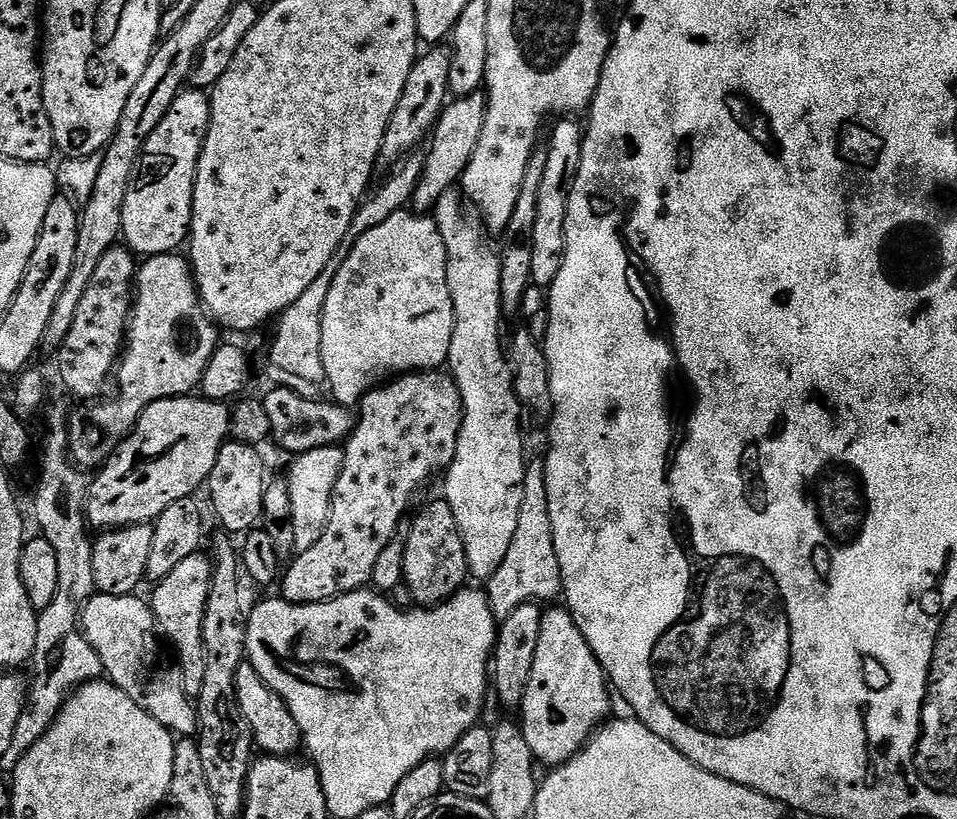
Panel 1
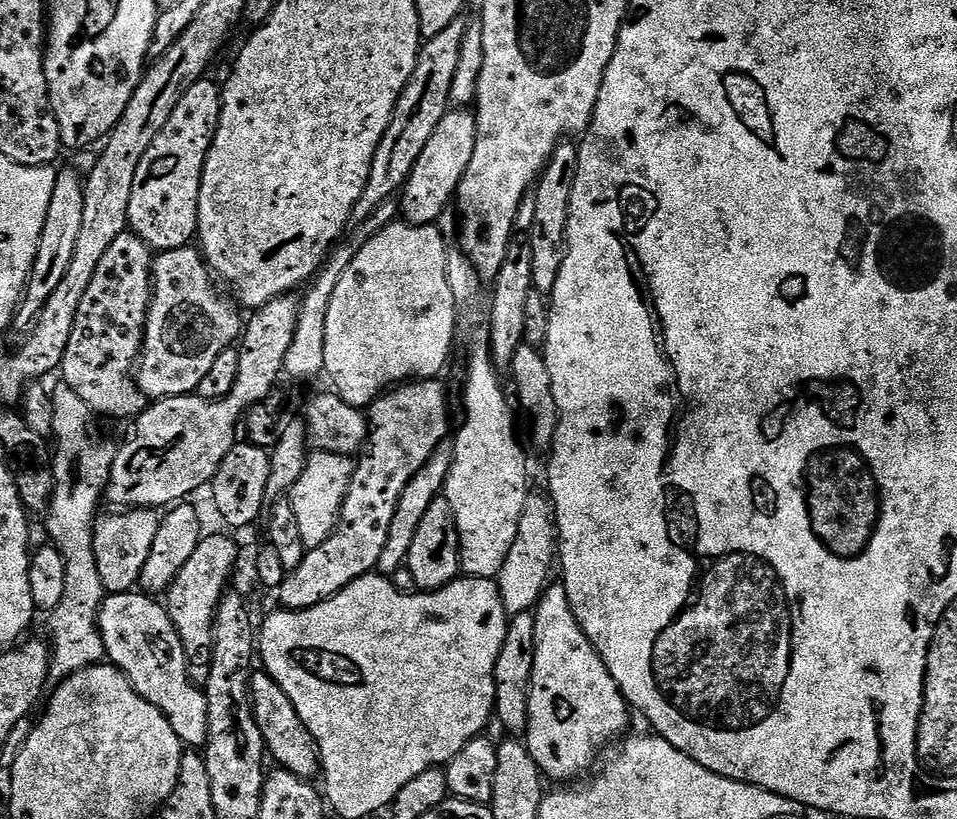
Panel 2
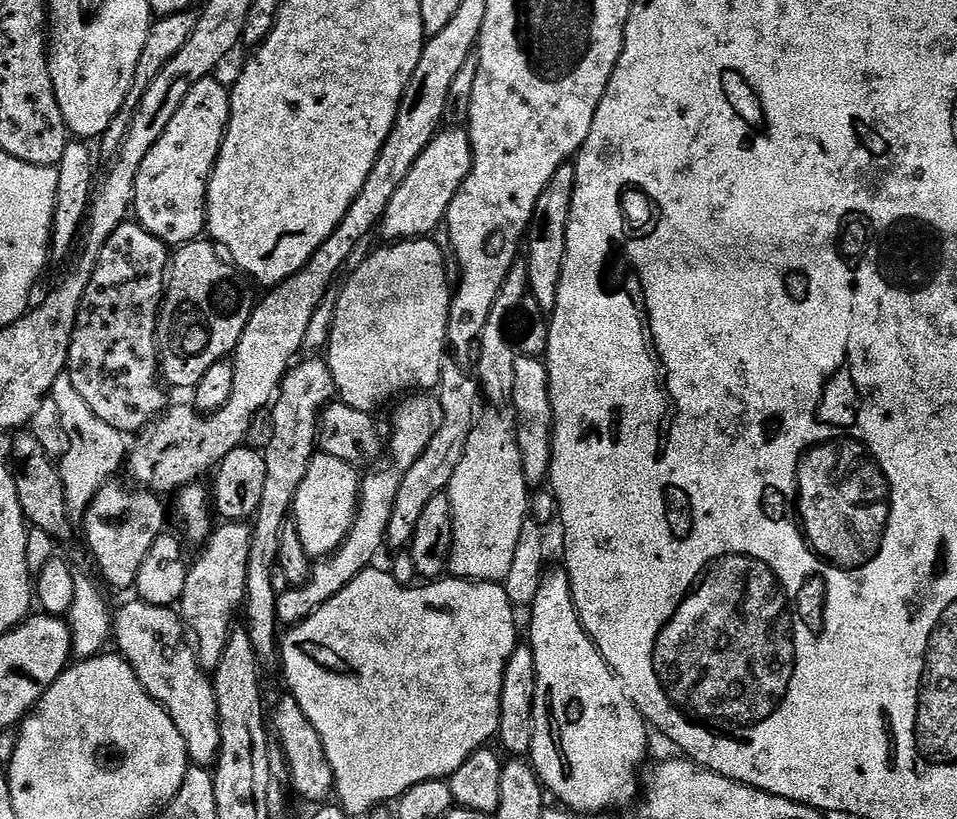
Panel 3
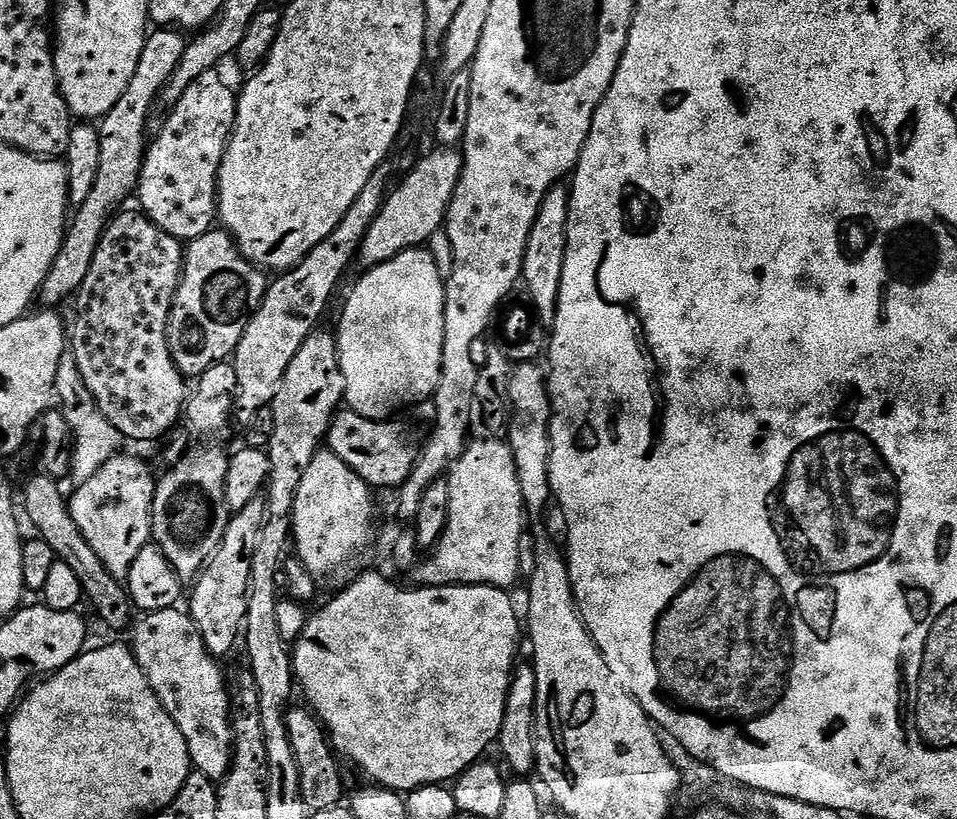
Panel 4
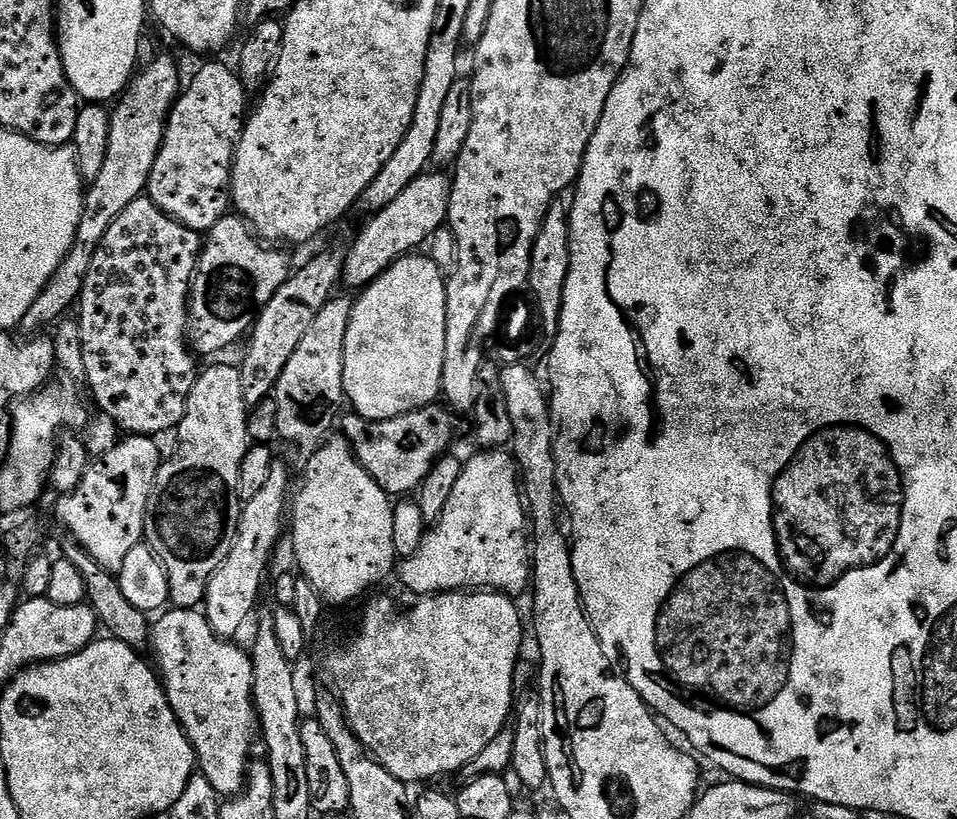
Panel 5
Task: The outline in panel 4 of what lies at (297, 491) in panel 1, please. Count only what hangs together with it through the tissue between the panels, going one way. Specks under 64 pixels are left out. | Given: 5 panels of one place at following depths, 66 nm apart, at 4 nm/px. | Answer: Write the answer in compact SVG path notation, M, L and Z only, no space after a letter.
M327 450L317 452L298 485L292 511L294 552L306 570L317 578L328 576L348 564L372 540L376 528L373 489L342 458Z

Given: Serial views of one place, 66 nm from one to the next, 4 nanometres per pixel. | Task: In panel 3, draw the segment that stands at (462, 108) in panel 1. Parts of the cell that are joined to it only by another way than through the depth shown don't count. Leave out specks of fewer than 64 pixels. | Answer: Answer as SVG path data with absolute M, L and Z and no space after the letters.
M448 126L437 132L430 146L418 154L418 162L414 162L394 198L390 198L390 206L386 206L386 214L378 225L379 234L388 242L431 237L435 228L447 221L450 202L454 202L454 194L458 194L471 169L472 143L467 131L460 126Z

